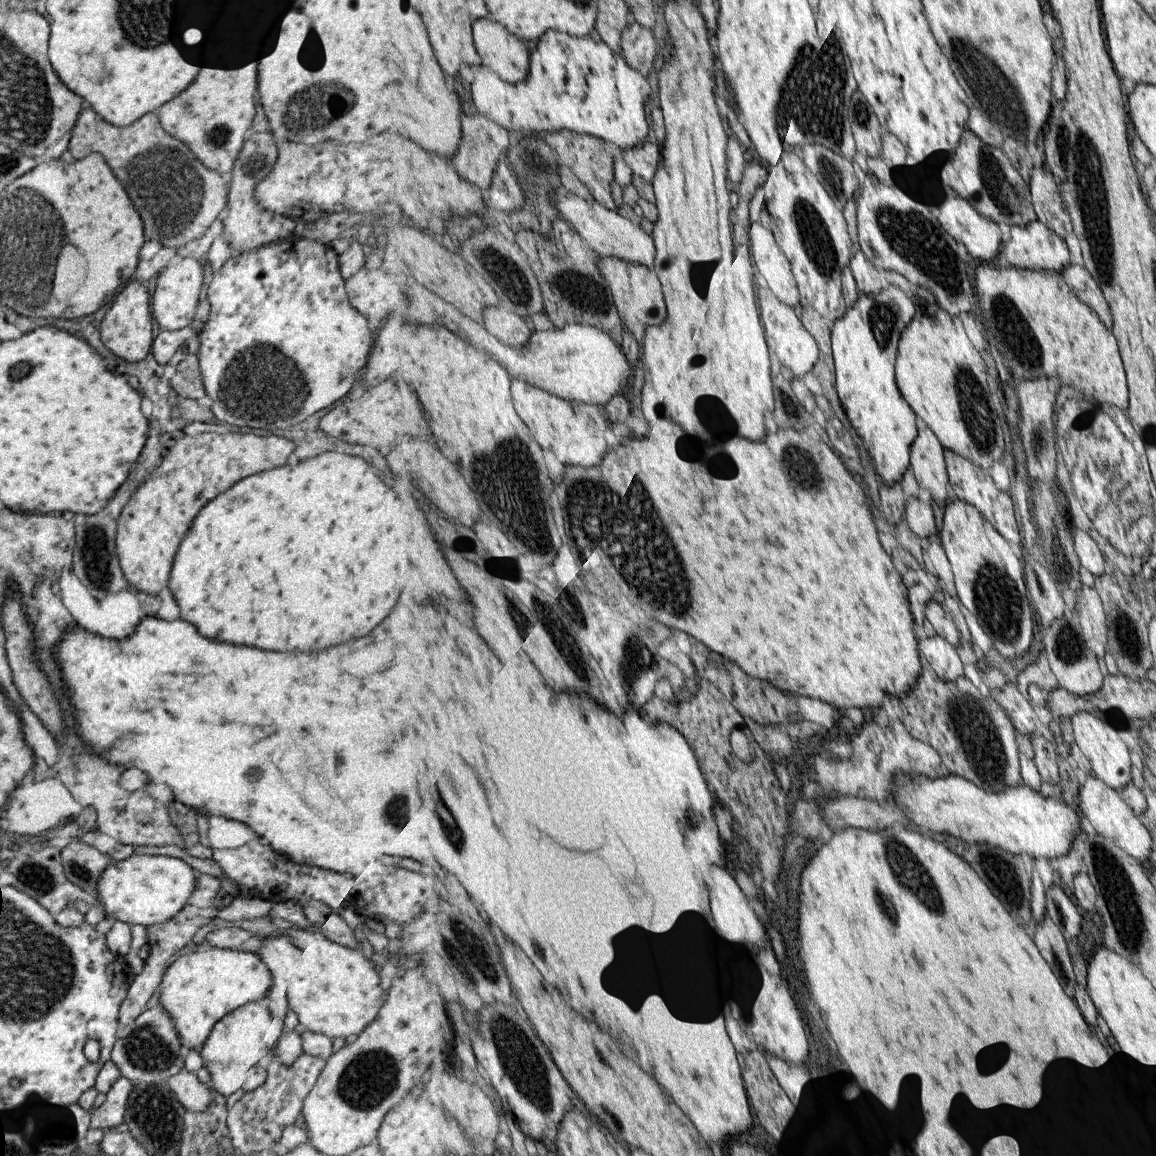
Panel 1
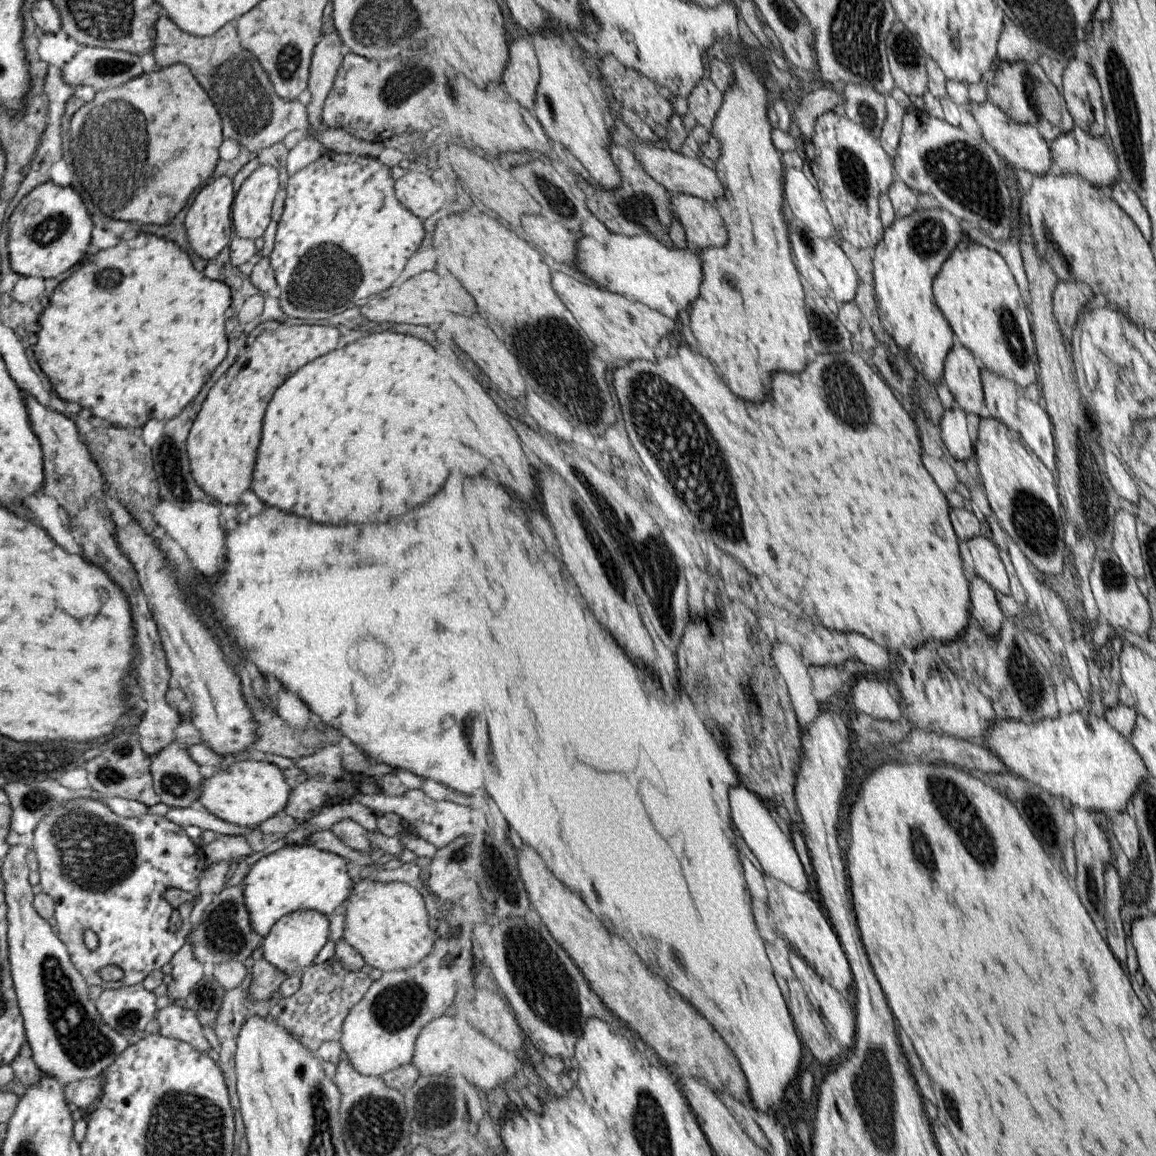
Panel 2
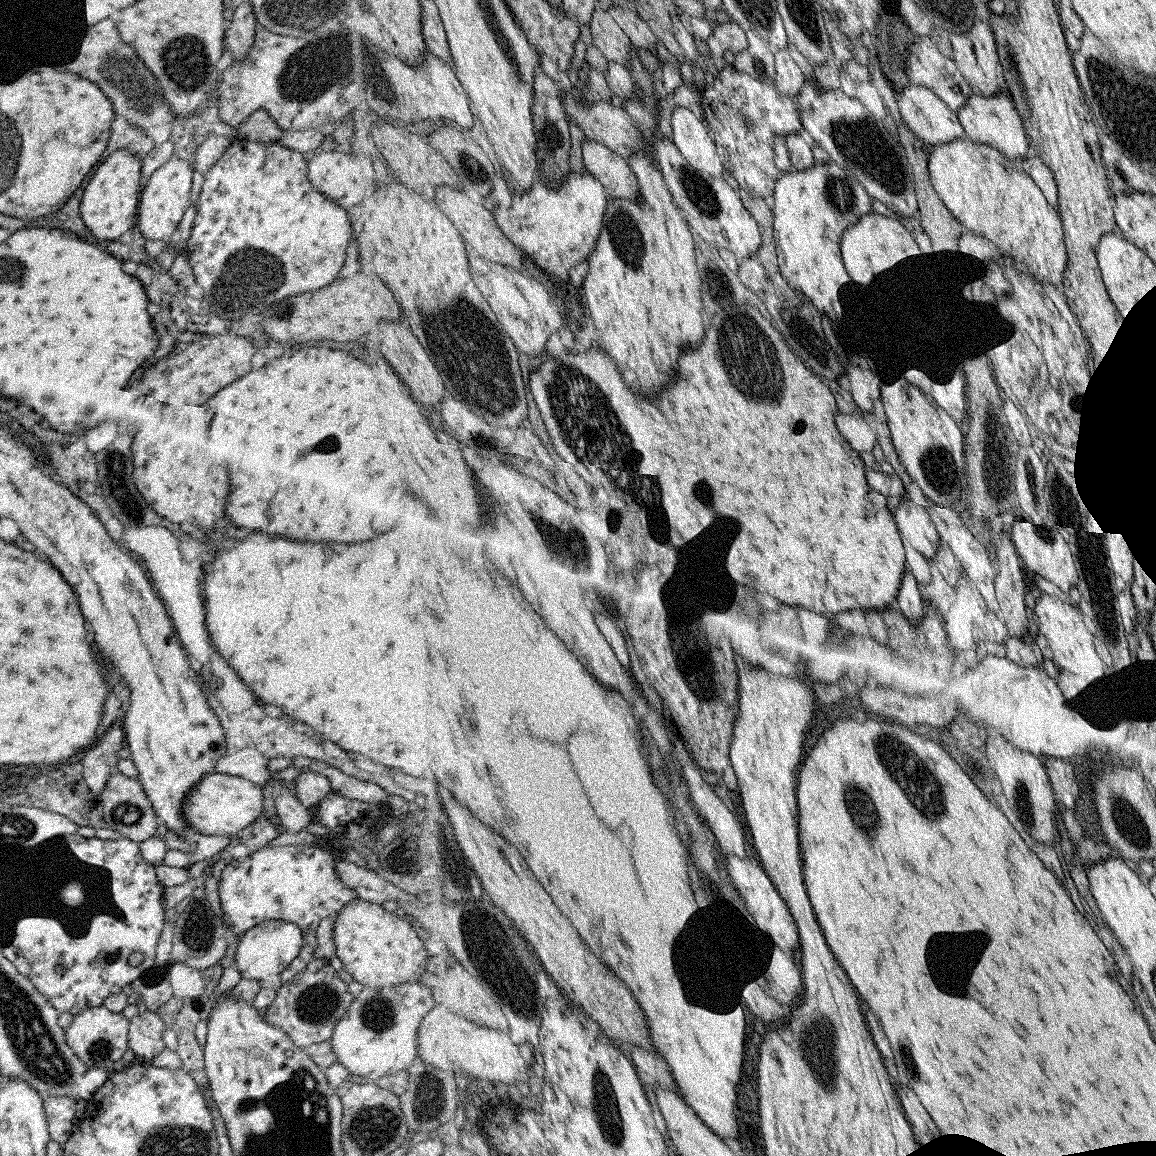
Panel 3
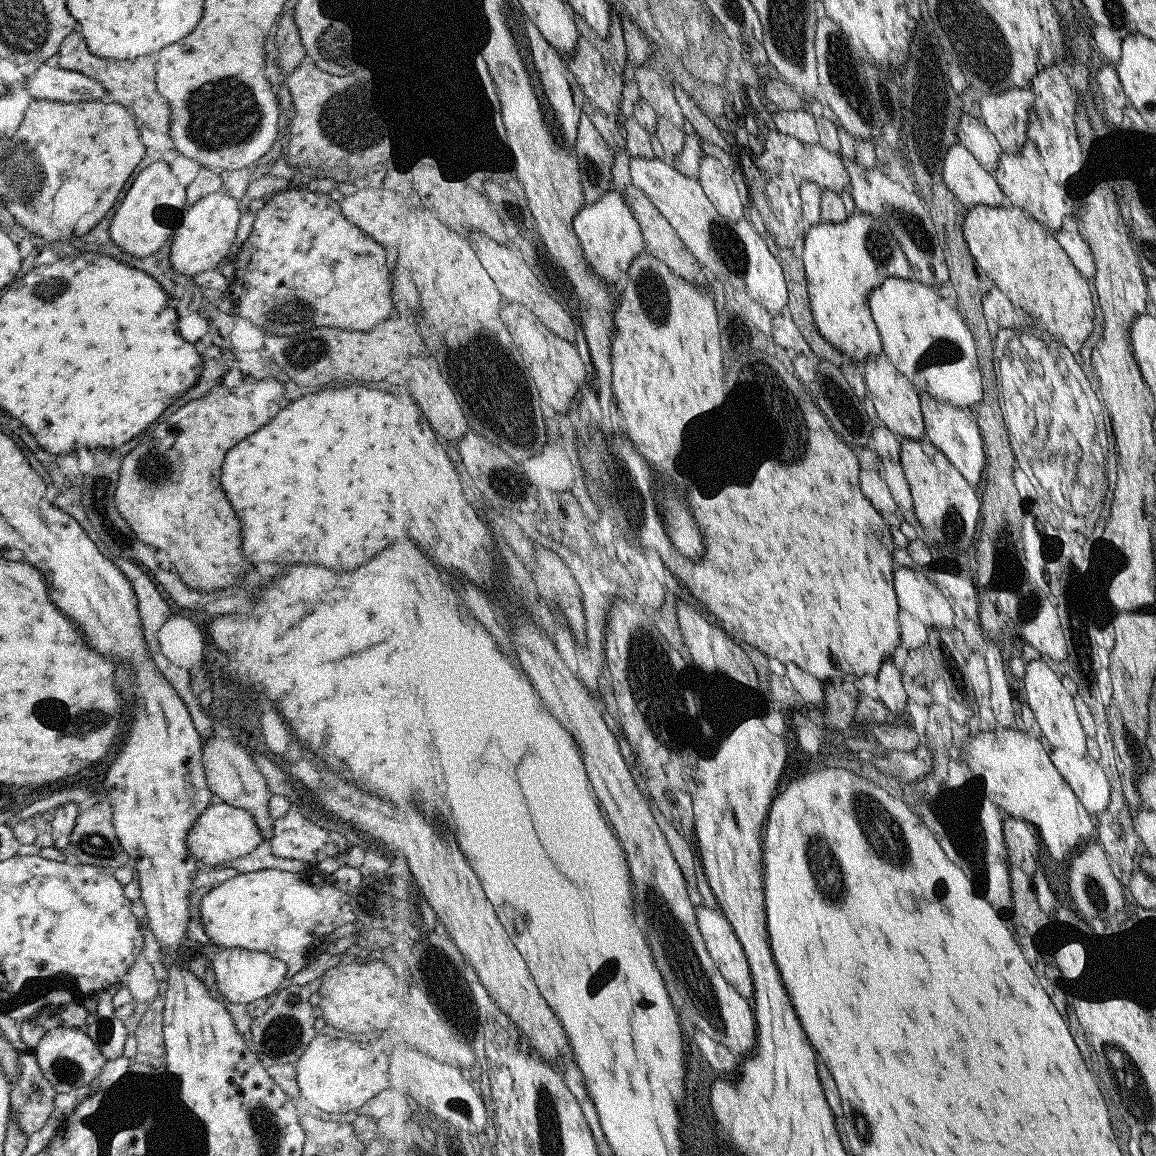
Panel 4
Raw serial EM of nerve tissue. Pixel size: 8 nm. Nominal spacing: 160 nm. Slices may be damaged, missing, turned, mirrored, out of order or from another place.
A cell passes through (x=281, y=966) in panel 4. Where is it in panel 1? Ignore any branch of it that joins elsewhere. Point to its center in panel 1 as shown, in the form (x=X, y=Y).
(x=238, y=1046)

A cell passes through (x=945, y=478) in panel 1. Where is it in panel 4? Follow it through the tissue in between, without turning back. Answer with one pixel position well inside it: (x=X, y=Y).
(x=899, y=405)

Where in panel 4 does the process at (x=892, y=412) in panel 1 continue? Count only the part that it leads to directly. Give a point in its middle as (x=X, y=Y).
(x=845, y=261)

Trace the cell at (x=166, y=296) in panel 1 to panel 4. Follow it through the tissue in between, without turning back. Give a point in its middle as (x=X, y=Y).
(x=206, y=231)

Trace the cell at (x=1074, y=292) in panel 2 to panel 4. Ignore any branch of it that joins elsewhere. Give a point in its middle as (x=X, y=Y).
(x=1001, y=313)

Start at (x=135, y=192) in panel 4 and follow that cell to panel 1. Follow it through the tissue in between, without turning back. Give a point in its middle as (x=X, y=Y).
(x=126, y=330)

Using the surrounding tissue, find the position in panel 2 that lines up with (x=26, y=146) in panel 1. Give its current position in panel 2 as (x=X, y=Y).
(x=116, y=55)

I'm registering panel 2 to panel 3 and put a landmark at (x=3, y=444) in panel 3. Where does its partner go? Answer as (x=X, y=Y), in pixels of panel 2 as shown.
(x=68, y=441)

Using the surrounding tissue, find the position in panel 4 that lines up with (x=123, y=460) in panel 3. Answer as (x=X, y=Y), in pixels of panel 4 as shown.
(x=113, y=482)

